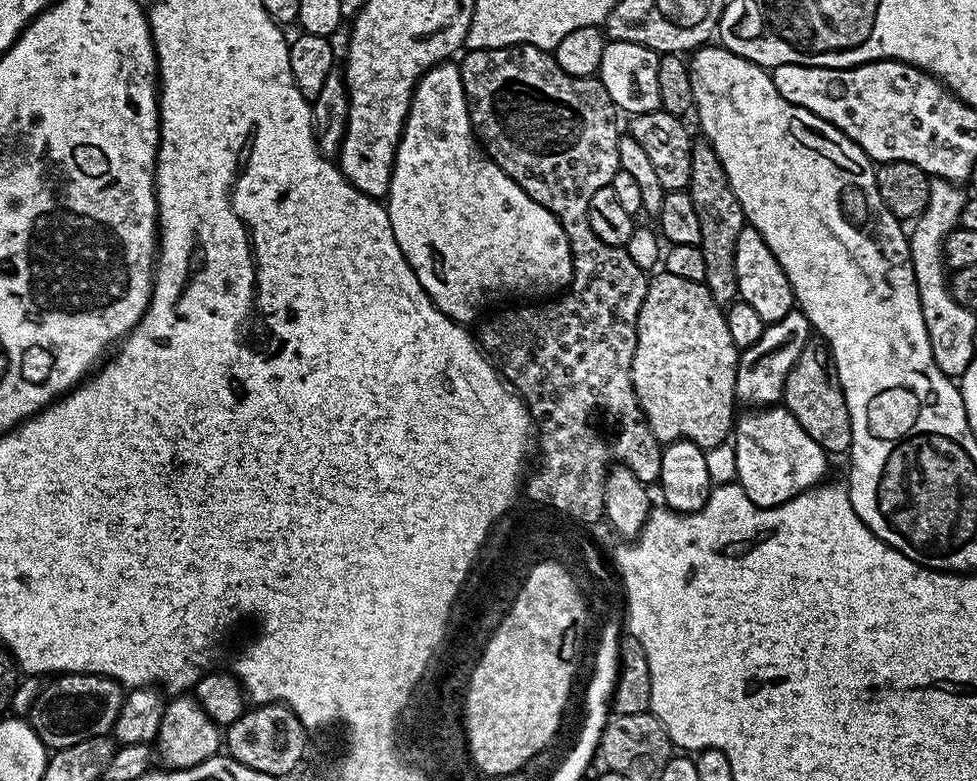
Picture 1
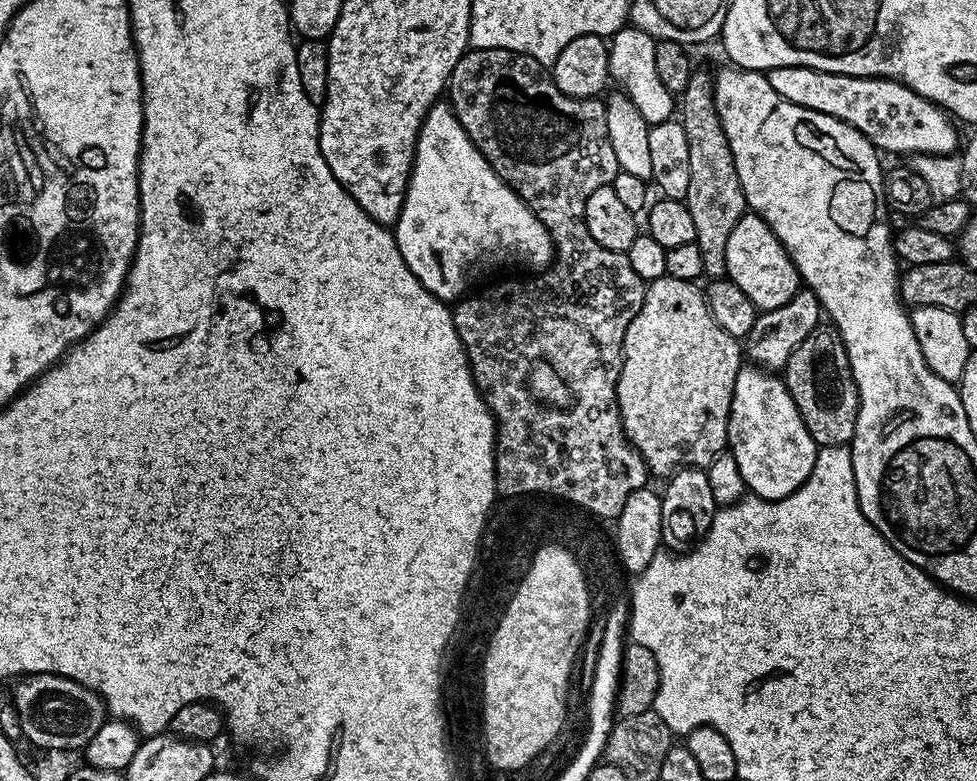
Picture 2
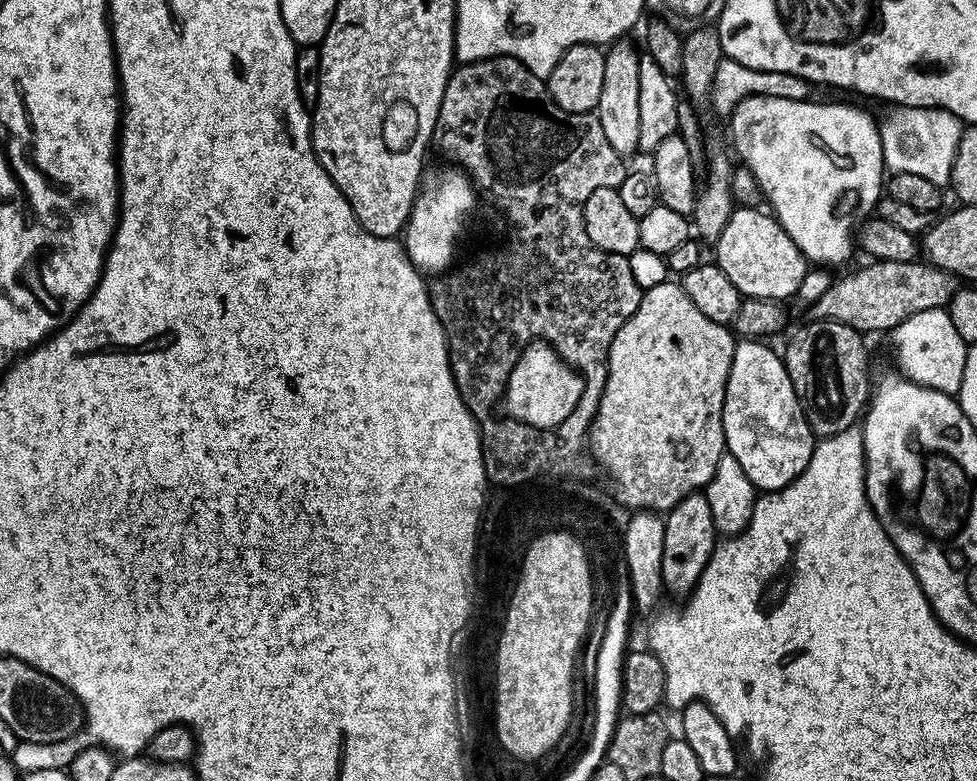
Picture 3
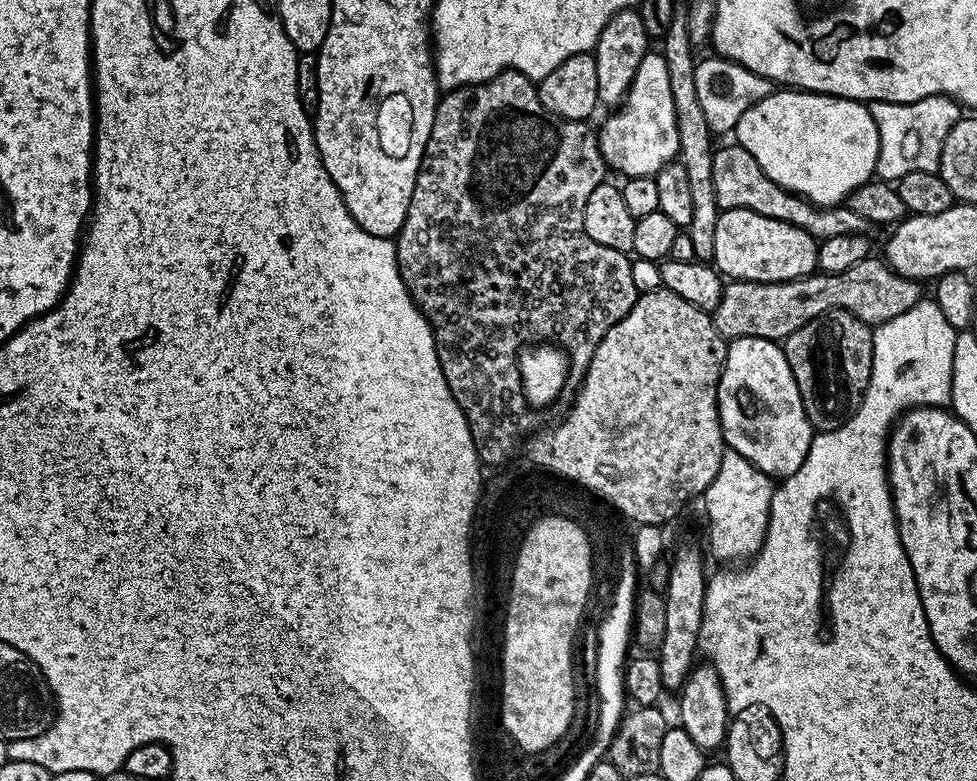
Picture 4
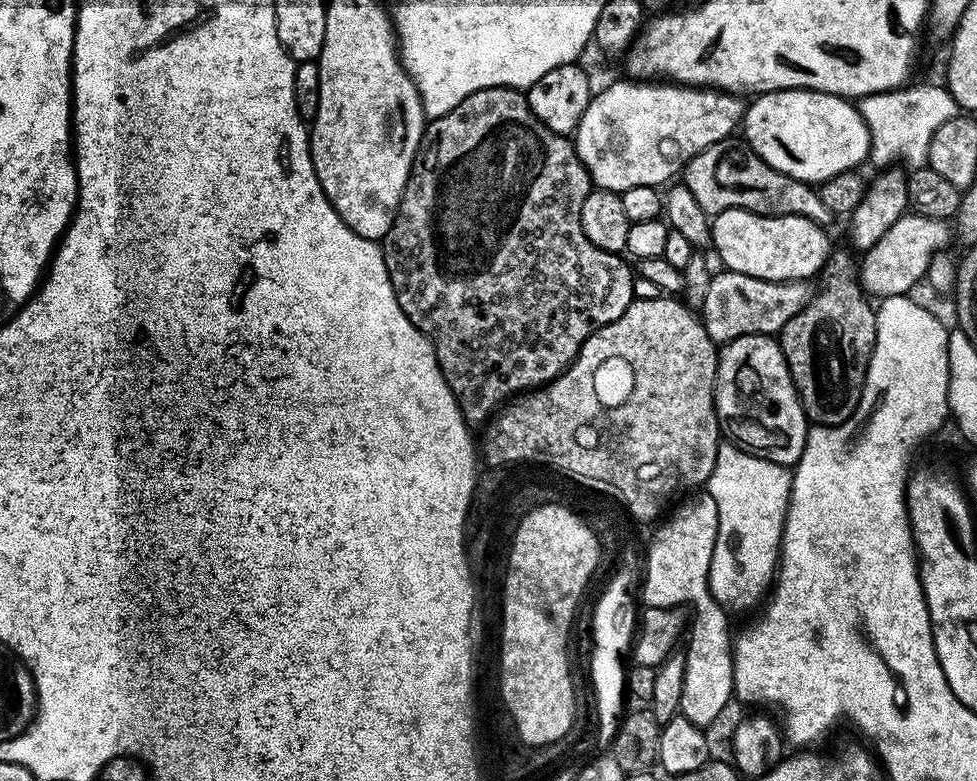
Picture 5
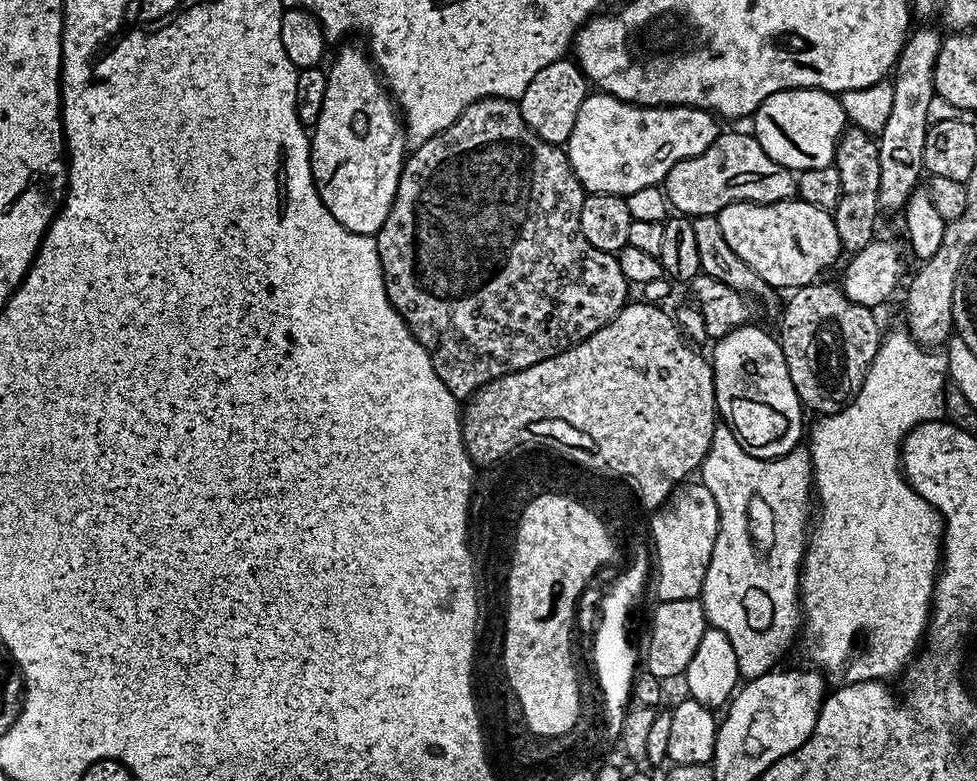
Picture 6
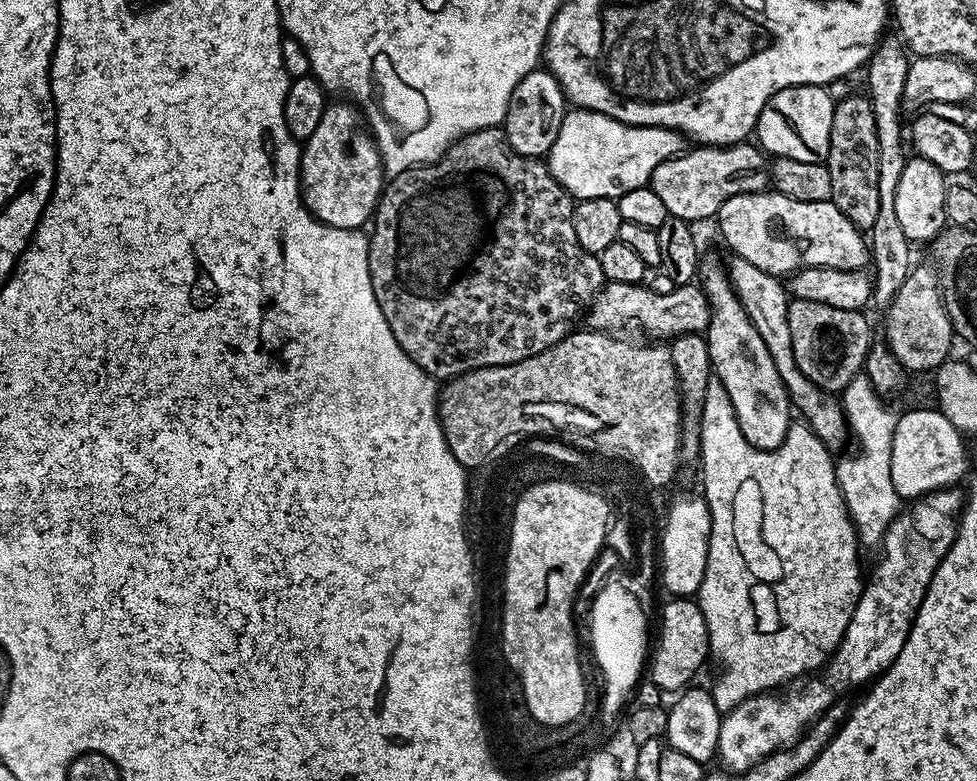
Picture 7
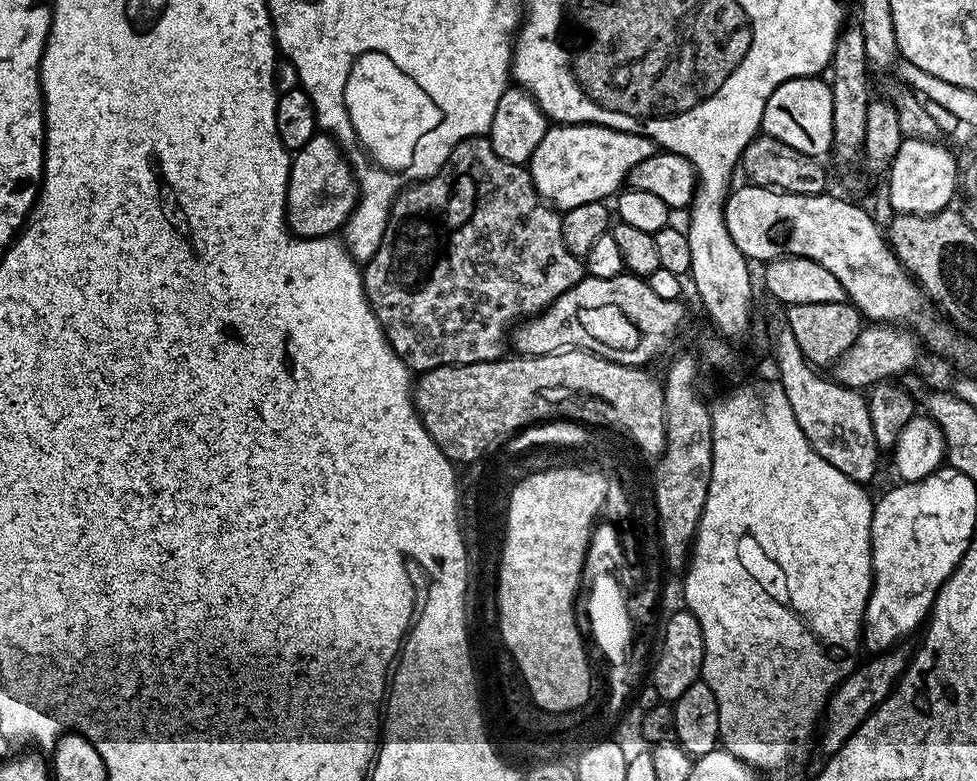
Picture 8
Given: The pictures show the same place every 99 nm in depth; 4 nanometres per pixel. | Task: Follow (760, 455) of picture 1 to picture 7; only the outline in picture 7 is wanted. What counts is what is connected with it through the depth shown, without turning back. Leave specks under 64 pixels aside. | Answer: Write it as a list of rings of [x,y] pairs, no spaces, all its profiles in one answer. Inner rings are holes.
[[[707,264],[699,269],[698,280],[706,294],[708,305],[712,307],[712,317],[706,333],[712,371],[722,382],[734,406],[736,421],[746,442],[769,452],[786,438],[788,426],[794,420],[794,409],[788,402],[788,392],[782,386],[782,378],[778,378],[778,370],[774,370],[774,358],[770,358],[766,342],[762,342],[758,330],[754,330],[750,318],[738,302],[725,265]]]

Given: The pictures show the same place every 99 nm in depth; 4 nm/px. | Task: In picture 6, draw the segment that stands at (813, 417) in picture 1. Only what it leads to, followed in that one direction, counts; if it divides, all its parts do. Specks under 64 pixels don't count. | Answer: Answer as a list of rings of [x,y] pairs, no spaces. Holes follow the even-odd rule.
[[[855,126],[845,127],[840,141],[836,143],[834,166],[840,179],[840,198],[838,206],[831,211],[832,221],[838,230],[841,249],[851,254],[872,243],[877,235],[876,219],[882,216],[878,202],[878,181],[882,170],[878,167],[877,137]],[[820,283],[807,284],[789,295],[792,297],[780,316],[778,339],[786,358],[786,370],[790,370],[790,382],[794,382],[794,390],[801,405],[808,410],[813,408],[820,416],[830,416],[834,412],[841,412],[858,394],[868,367],[872,365],[872,360],[880,349],[882,331],[880,332],[880,324],[876,321],[877,313],[873,309],[858,302],[850,302],[839,283]]]

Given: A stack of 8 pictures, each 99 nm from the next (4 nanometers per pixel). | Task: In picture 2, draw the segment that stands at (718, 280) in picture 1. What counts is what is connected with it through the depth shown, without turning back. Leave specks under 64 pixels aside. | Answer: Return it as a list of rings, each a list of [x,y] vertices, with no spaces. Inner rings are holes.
[[[693,71],[686,90],[678,96],[678,119],[686,130],[686,143],[690,150],[690,186],[686,189],[684,203],[694,222],[695,244],[702,254],[704,276],[720,278],[726,273],[726,241],[738,218],[746,215],[748,203],[738,182],[738,170],[734,166],[734,154],[730,154],[730,142],[726,142],[726,130],[718,118],[714,102],[713,73]]]

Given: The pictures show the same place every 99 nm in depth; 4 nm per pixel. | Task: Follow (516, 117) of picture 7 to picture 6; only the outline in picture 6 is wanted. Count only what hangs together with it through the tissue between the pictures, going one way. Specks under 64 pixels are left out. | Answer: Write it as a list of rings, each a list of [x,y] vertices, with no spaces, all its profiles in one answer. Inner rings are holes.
[[[561,58],[550,62],[550,66],[542,66],[534,78],[530,78],[530,86],[521,94],[518,101],[520,113],[526,126],[546,142],[567,145],[570,134],[574,130],[574,121],[578,119],[578,110],[582,110],[582,102],[590,94],[590,81],[584,75],[580,65],[572,58]]]

